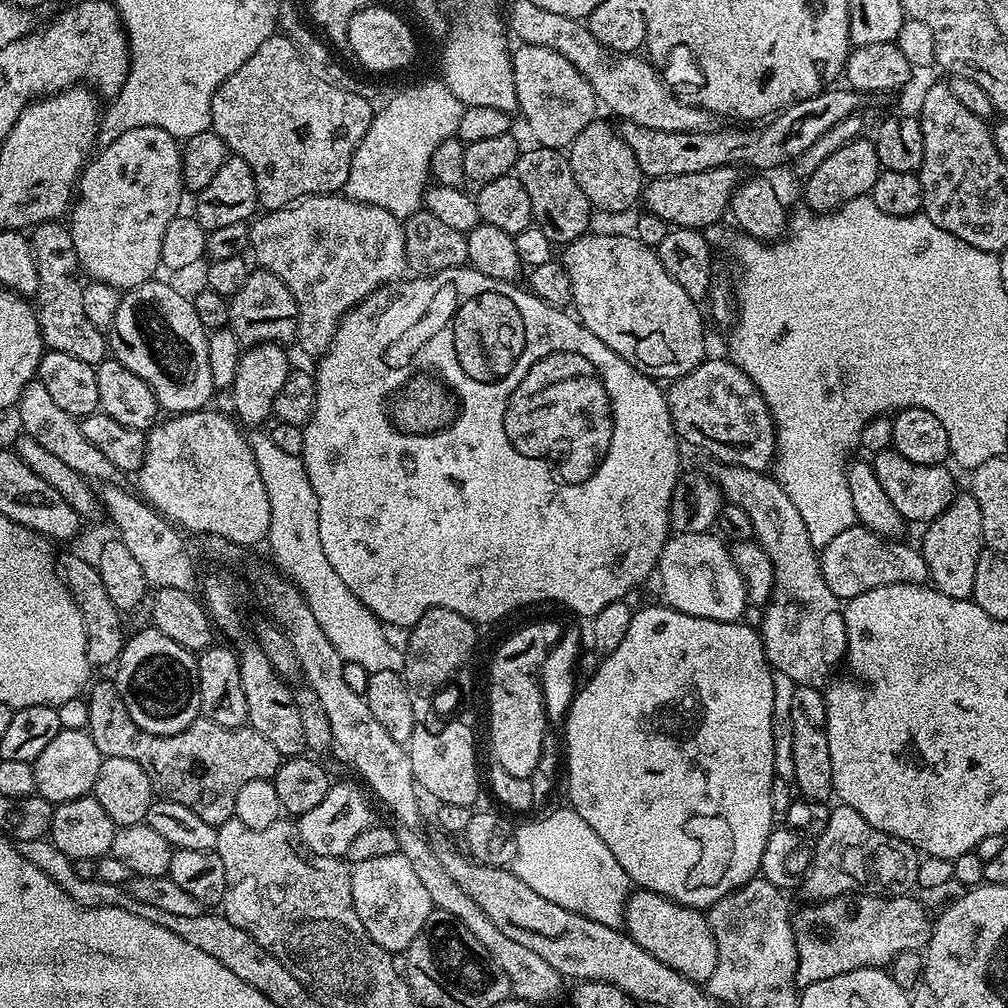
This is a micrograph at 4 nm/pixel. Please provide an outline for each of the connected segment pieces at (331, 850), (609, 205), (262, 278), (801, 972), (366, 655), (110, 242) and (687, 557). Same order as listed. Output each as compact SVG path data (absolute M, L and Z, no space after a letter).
M340 780L336 784L335 781L329 787L326 798L322 798L322 802L318 802L318 806L314 806L314 810L306 810L306 814L302 814L295 821L295 835L298 837L299 843L313 857L347 857L350 842L354 842L354 838L358 838L358 834L362 834L362 830L366 830L374 823L372 804L368 801L368 798L370 799L369 793L359 783L357 784L351 784L348 780Z
M603 118L591 120L574 138L566 152L570 162L570 170L593 209L604 212L624 212L632 208L642 196L646 177L640 171L638 158L630 151L630 146L621 138L615 127L611 128Z
M263 270L249 271L246 282L242 282L242 290L238 290L230 297L228 309L230 310L228 323L232 333L239 338L241 345L279 344L284 346L287 345L287 340L290 342L296 340L296 332L300 329L298 306L294 302L294 294L290 294L290 290L286 286L286 282L282 282L282 278L278 278L274 274Z
M849 894L847 896L835 896L832 900L822 900L813 903L812 908L804 908L798 911L792 918L792 933L794 934L794 942L796 943L796 953L798 954L798 966L796 967L796 983L803 986L813 984L814 982L822 982L826 978L838 978L838 974L846 974L850 970L858 970L859 968L884 968L891 965L893 958L898 954L902 954L902 950L920 950L927 945L928 938L932 934L932 924L930 916L928 920L928 912L915 900L915 895L905 894L903 896L870 896L867 894Z
M264 430L249 431L246 437L248 451L254 454L256 469L266 486L266 498L270 498L270 530L266 533L266 544L272 547L271 559L275 567L300 589L314 618L344 661L358 663L370 674L382 670L403 673L405 653L388 641L385 625L354 595L350 586L334 574L334 566L330 566L322 551L322 538L318 538L318 498L308 481L303 459L286 454L275 445L272 435L260 431Z
M142 126L134 130L126 130L126 134L122 134L114 142L103 145L89 159L88 163L84 165L84 171L81 172L78 181L78 195L75 197L74 203L70 208L70 217L72 216L70 231L74 238L74 250L78 254L80 270L85 277L91 278L98 284L109 284L115 288L127 290L129 288L137 288L139 284L146 284L157 275L156 268L159 269L161 267L162 234L166 234L166 226L170 226L172 219L181 211L180 199L186 196L184 179L182 178L181 155L181 145L173 136L166 134L166 130L158 130L158 126Z
M711 531L677 532L669 535L668 540L664 543L658 565L658 577L660 576L660 584L664 587L663 603L682 614L722 622L736 622L743 617L740 615L743 614L744 607L749 607L748 591L738 566L734 566L729 545L727 543L724 545L718 537L712 535Z

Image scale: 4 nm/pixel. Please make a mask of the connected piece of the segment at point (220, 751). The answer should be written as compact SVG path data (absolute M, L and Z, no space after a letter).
M108 678L94 684L86 692L90 710L86 731L90 738L94 738L94 746L98 746L101 757L138 762L138 766L146 770L146 778L150 778L150 786L157 797L178 802L186 806L186 810L194 810L202 822L219 826L233 819L238 790L242 790L246 782L272 780L280 769L280 752L250 726L231 728L218 726L218 722L207 718L198 718L178 734L150 734L126 714L126 706L116 693L115 679Z

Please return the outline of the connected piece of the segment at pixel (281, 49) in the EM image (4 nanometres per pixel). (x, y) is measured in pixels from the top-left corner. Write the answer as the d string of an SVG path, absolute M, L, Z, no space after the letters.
M274 34L270 38L266 38L266 42L262 42L262 46L258 46L258 50L254 50L254 54L250 54L250 58L246 58L246 62L242 62L242 66L238 66L238 70L234 70L234 74L230 74L230 78L226 78L226 82L222 82L222 86L218 86L212 99L211 131L216 132L218 138L222 138L222 142L228 147L231 155L242 158L242 162L246 162L246 166L250 166L256 183L259 207L264 210L287 208L289 204L303 200L305 196L327 196L339 193L343 189L345 182L347 182L347 174L350 171L355 148L362 142L367 128L371 126L374 107L372 108L370 101L368 96L347 93L346 90L338 90L337 87L322 82L317 75L311 73L305 55L296 48L294 42L285 34Z

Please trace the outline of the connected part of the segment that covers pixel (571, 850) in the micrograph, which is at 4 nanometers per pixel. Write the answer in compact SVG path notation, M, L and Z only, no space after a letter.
M564 806L541 820L532 820L529 824L516 828L516 858L514 871L530 890L542 894L542 898L550 898L558 906L566 910L574 910L594 922L602 922L602 926L619 929L624 923L624 907L628 905L630 895L630 881L626 870L618 866L618 858L610 854L606 842L582 822L582 818L571 807Z

